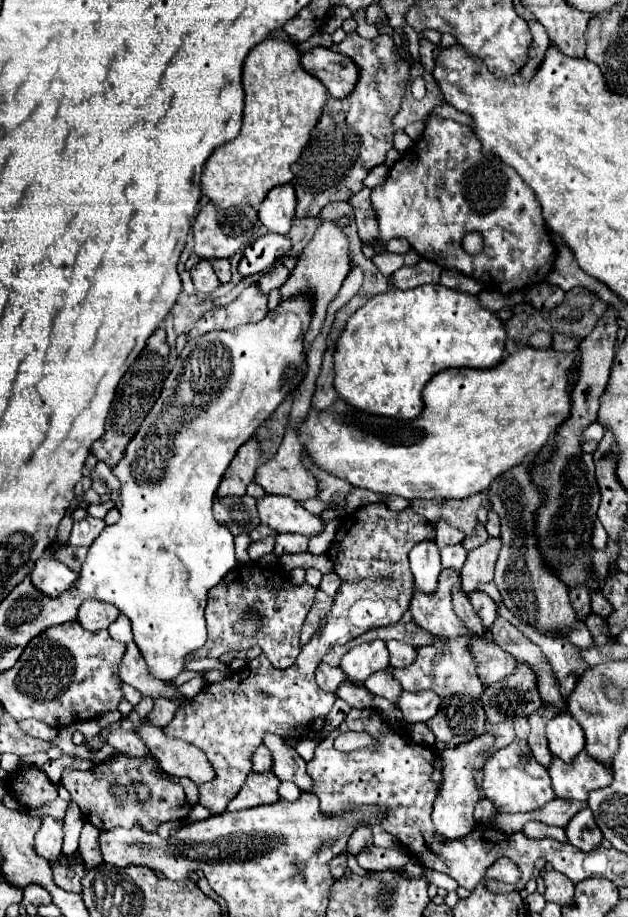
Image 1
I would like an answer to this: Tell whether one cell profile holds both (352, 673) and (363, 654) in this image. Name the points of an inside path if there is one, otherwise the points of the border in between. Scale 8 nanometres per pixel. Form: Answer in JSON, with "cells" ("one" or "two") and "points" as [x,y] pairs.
{"cells":"one","points":[[349,663]]}

